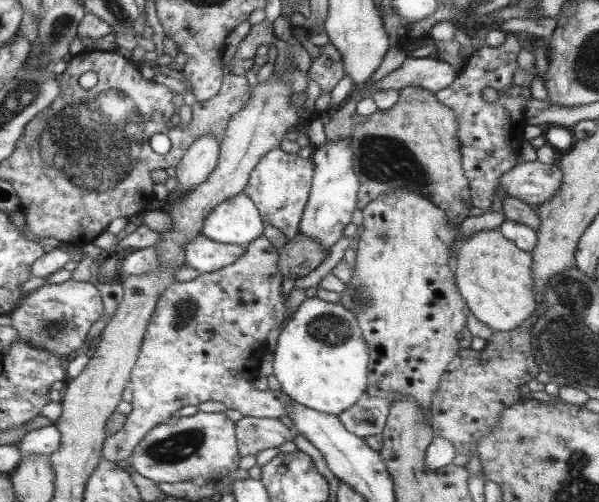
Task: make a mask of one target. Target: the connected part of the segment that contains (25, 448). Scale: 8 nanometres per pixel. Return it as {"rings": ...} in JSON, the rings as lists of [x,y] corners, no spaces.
{"rings":[[[55,424],[30,430],[17,443],[24,460],[29,455],[52,455],[61,446],[61,431]]]}

